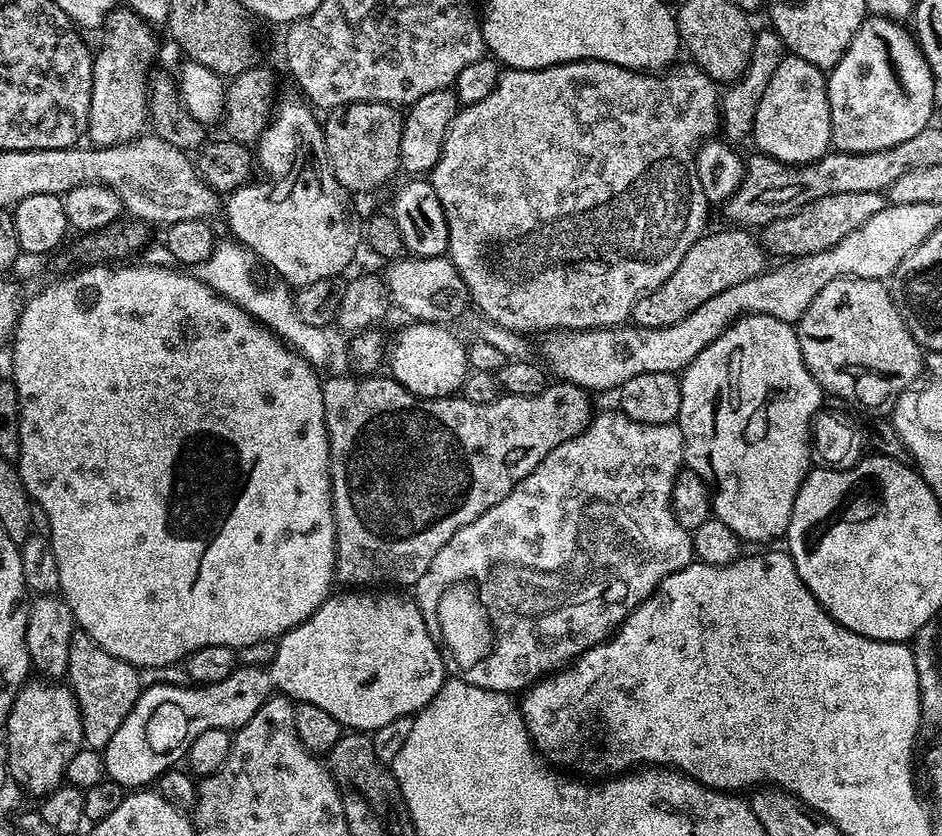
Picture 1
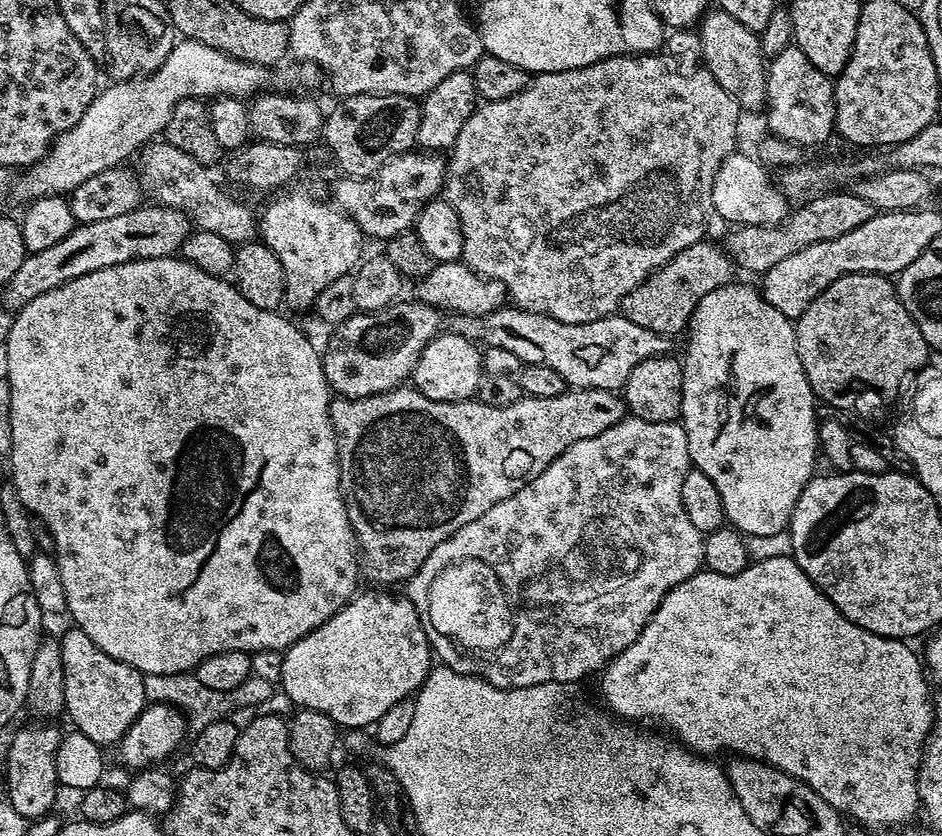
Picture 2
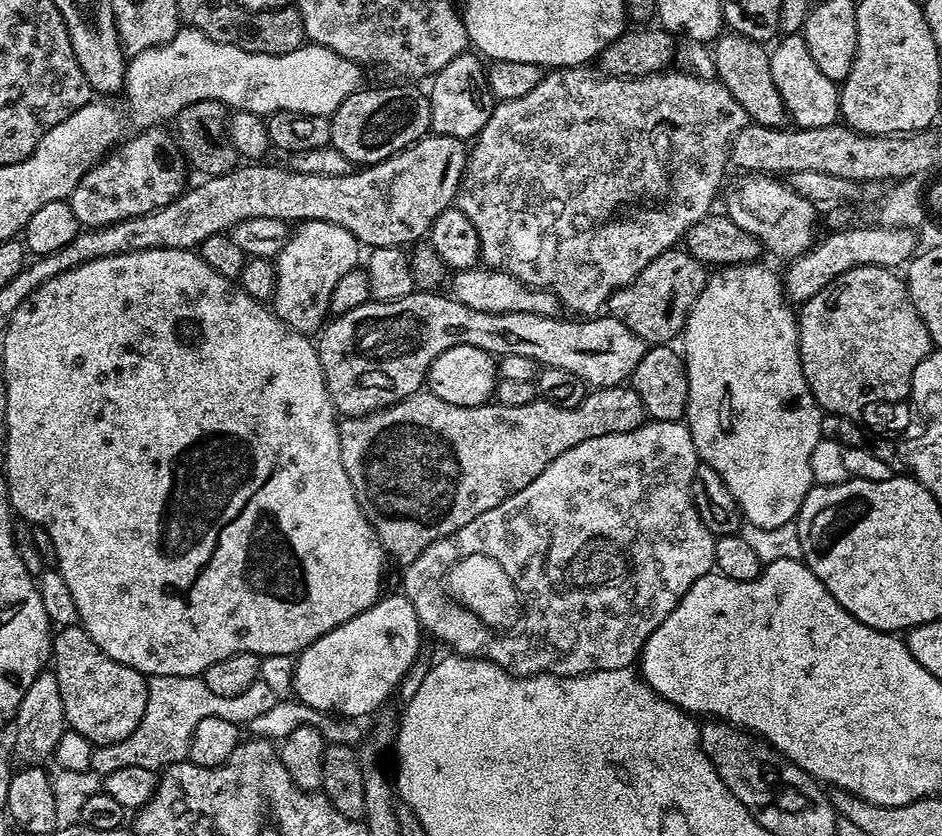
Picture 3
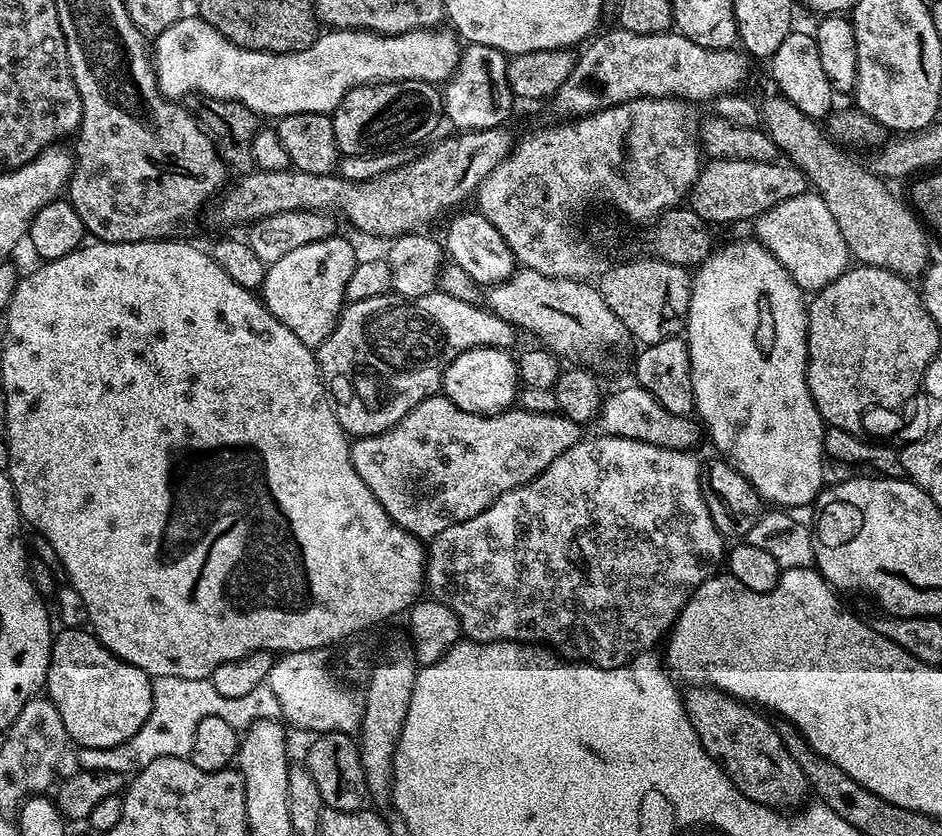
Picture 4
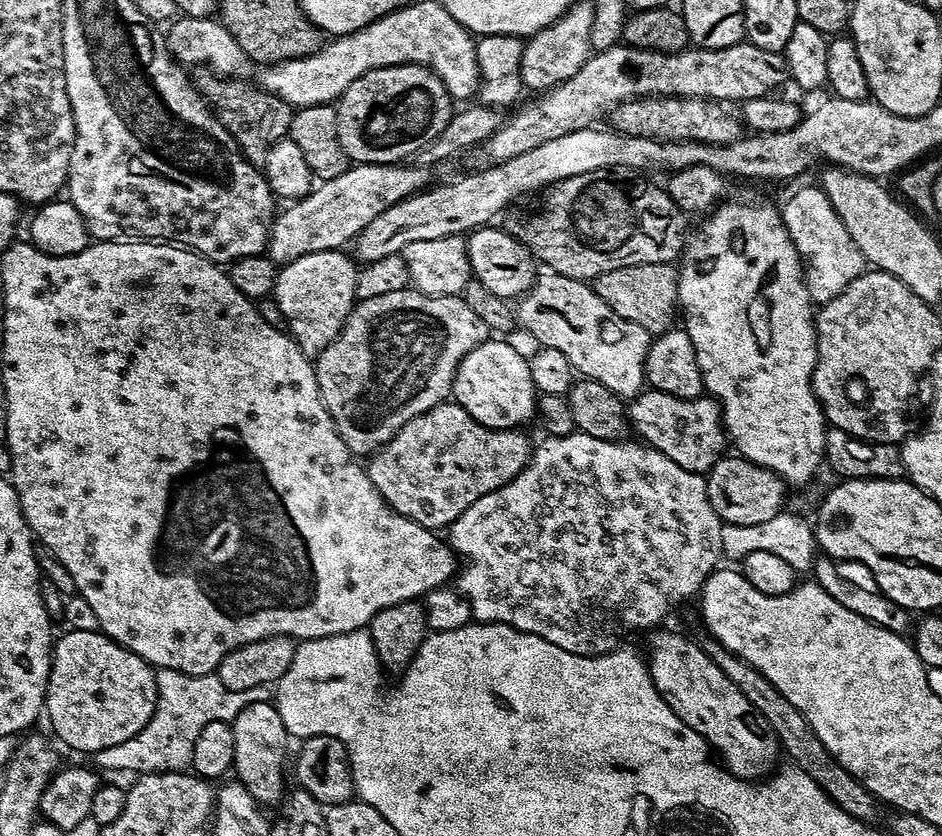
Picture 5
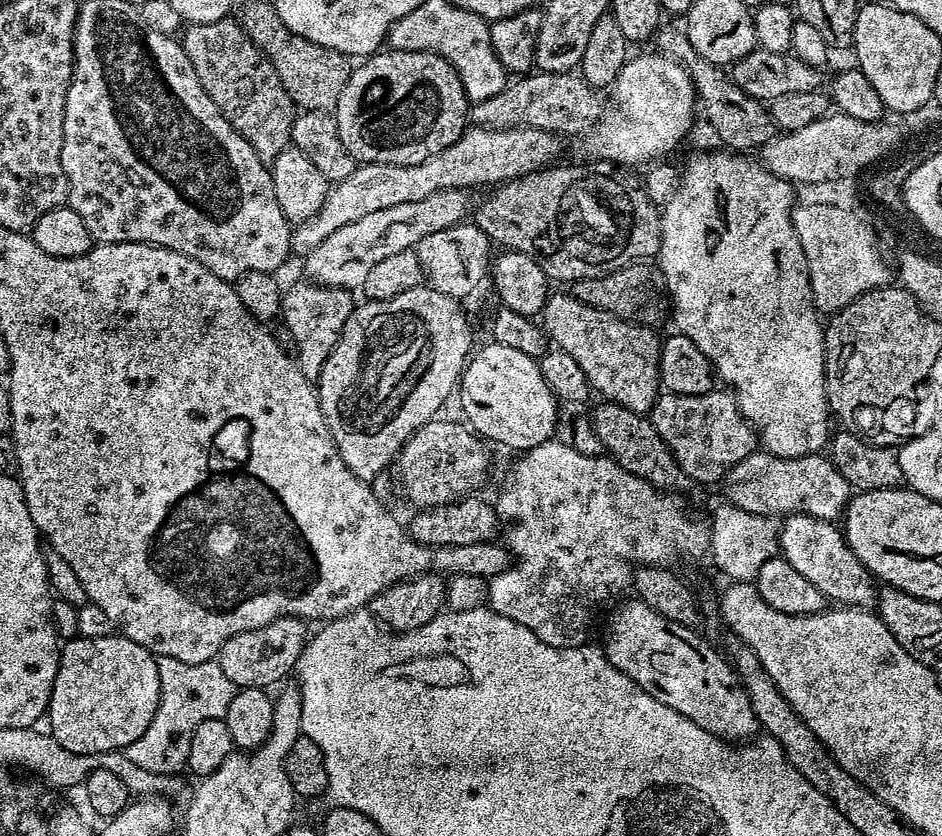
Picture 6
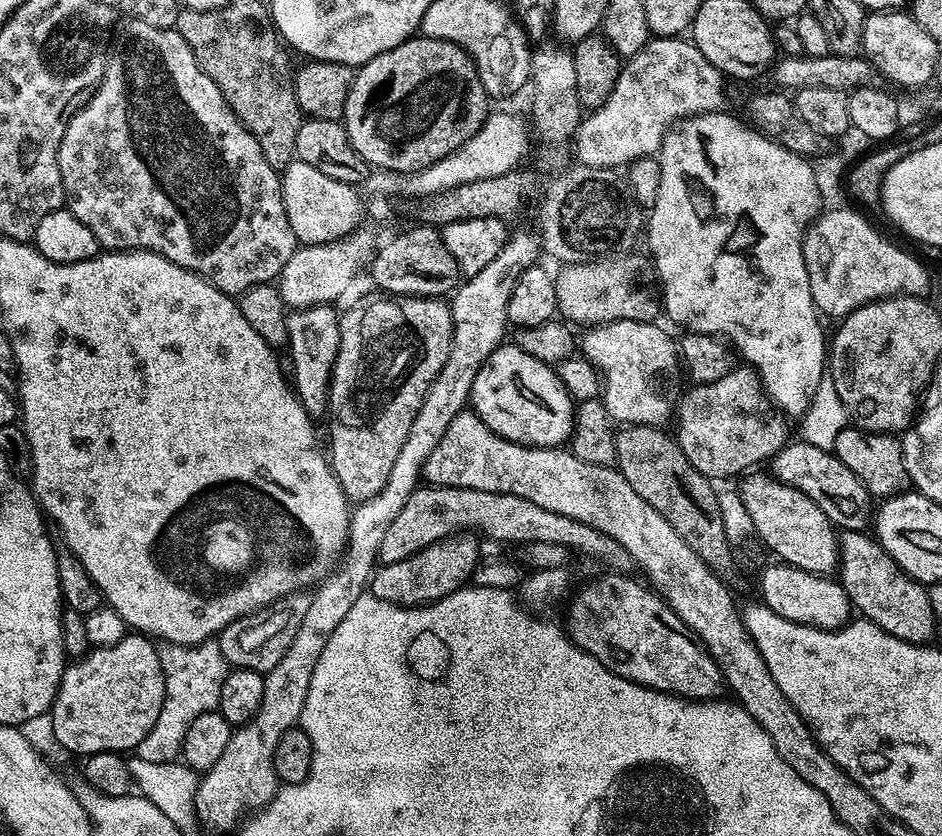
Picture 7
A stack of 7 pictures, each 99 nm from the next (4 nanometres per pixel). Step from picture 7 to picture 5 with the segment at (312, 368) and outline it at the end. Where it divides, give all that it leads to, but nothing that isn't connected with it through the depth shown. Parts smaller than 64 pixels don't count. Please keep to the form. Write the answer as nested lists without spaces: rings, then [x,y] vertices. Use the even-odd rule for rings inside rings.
[[[331,248],[330,250],[318,250],[318,254],[302,254],[302,258],[294,258],[294,262],[283,265],[276,273],[276,286],[274,289],[274,301],[276,300],[276,308],[284,315],[286,325],[286,331],[293,340],[296,341],[296,345],[302,350],[302,354],[309,358],[315,358],[322,354],[322,350],[326,350],[326,346],[330,346],[330,342],[334,342],[338,338],[338,334],[344,329],[344,323],[346,318],[351,314],[352,307],[358,303],[356,299],[356,274],[358,271],[358,264],[351,256],[347,256],[347,251],[337,250]]]

